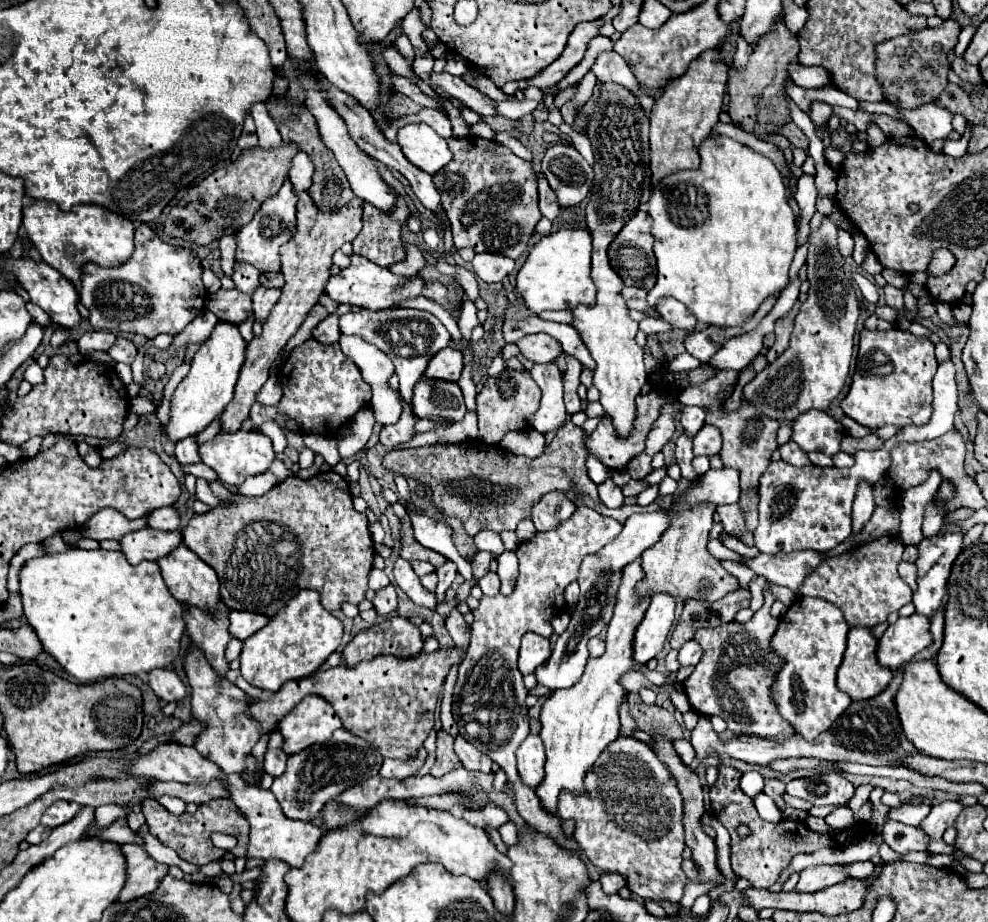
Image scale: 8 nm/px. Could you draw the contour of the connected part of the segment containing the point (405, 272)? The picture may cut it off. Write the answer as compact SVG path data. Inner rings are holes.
M404 244L404 252L406 252L404 260L388 266L390 272L402 274L402 276L412 276L412 274L418 274L422 268L426 268L426 258L416 244Z

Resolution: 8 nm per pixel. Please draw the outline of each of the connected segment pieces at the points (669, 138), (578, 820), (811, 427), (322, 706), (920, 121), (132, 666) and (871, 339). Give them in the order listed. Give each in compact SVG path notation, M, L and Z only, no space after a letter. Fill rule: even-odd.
M718 50L698 56L682 78L666 86L664 94L656 100L650 114L650 170L652 186L678 170L696 170L700 166L700 144L710 136L712 126L718 122L722 100L726 92L728 66Z
M618 736L600 754L596 764L584 776L586 794L562 792L558 798L558 816L562 820L574 820L574 838L582 846L590 862L604 872L622 874L632 892L646 900L670 900L680 902L684 896L686 874L682 870L684 852L684 828L682 828L682 796L666 772L666 766L654 756L654 752L640 740L630 736Z
M810 410L792 422L792 440L804 452L818 450L828 456L834 456L840 450L842 436L842 426L832 420L826 412Z
M308 694L280 722L280 734L286 740L284 752L294 754L310 744L326 742L338 728L342 728L342 720L332 704L322 696Z
M934 102L922 104L914 110L896 108L902 118L914 128L916 136L922 138L926 144L934 142L936 138L946 138L952 132L952 112Z
M102 548L46 554L24 564L20 572L20 594L28 624L36 630L44 650L80 682L136 676L156 668L168 668L178 658L186 604L168 592L156 562L140 562L138 566L132 566L122 552Z
M892 328L888 332L860 332L858 364L848 396L842 400L846 416L868 428L886 424L926 424L932 416L932 378L938 370L934 344L908 330Z

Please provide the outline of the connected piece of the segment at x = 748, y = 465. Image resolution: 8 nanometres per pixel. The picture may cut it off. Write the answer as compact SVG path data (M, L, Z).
M726 370L726 372L720 372L718 376L710 378L706 384L700 384L700 386L690 386L686 388L678 400L684 404L684 406L704 406L708 410L708 416L706 416L706 422L720 428L722 432L722 450L720 450L720 458L722 458L722 464L726 468L734 468L740 472L740 488L742 492L754 492L758 490L758 480L762 476L762 472L766 470L766 466L770 464L770 456L772 456L772 450L778 448L776 444L776 430L778 430L778 422L776 420L770 420L766 416L762 416L752 404L746 404L742 402L742 408L736 410L736 412L730 412L730 414L724 414L720 410L720 402L716 400L718 398L718 392L732 384L734 380L738 378L738 372L732 372L732 370Z

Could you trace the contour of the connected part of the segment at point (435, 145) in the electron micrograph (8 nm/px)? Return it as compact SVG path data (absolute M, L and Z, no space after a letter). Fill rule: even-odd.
M408 124L400 128L398 144L406 158L428 174L436 174L452 160L446 140L428 124Z

